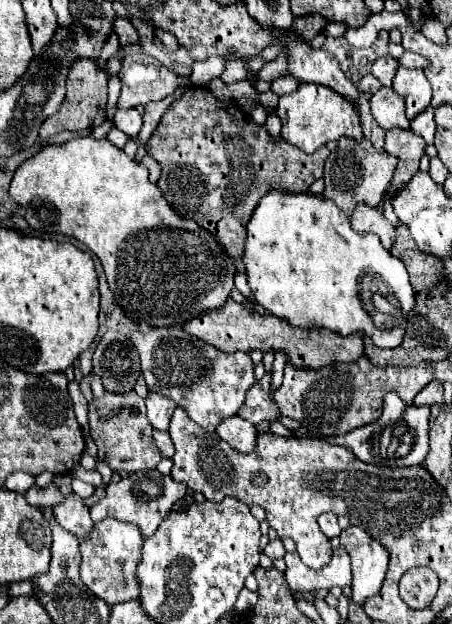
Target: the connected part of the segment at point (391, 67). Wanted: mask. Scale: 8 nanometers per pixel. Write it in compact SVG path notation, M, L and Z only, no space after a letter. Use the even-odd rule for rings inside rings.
M387 54L387 56L381 56L381 58L375 60L375 64L371 66L371 74L373 74L375 78L379 78L383 86L391 86L391 80L393 80L393 76L395 76L397 66L399 66L399 62L397 62L393 56Z

